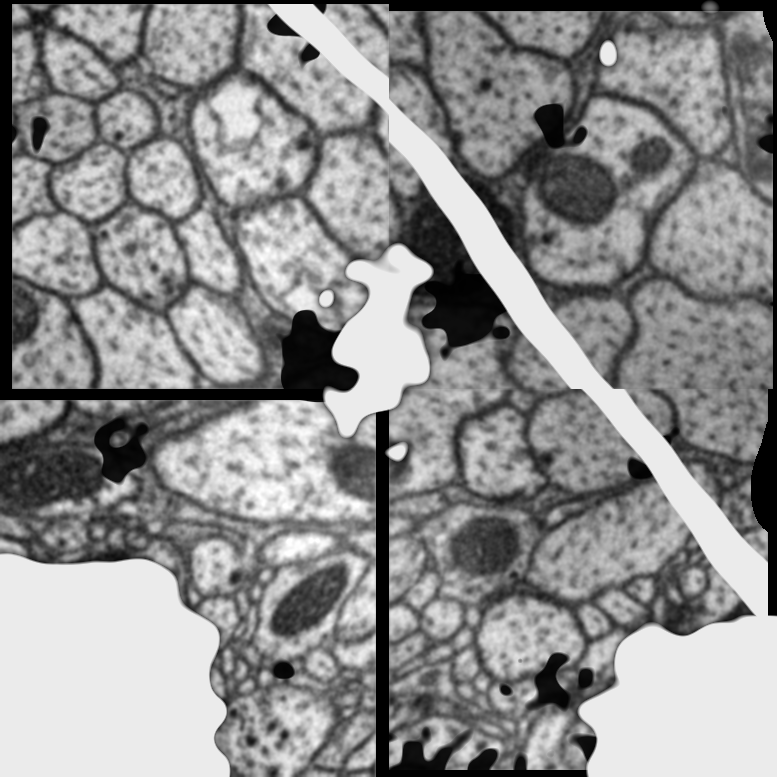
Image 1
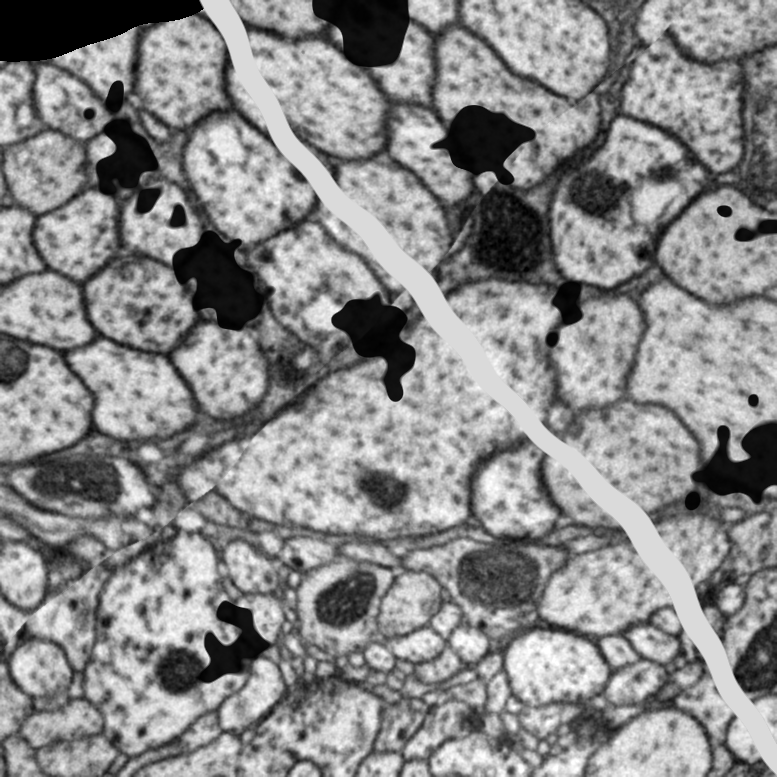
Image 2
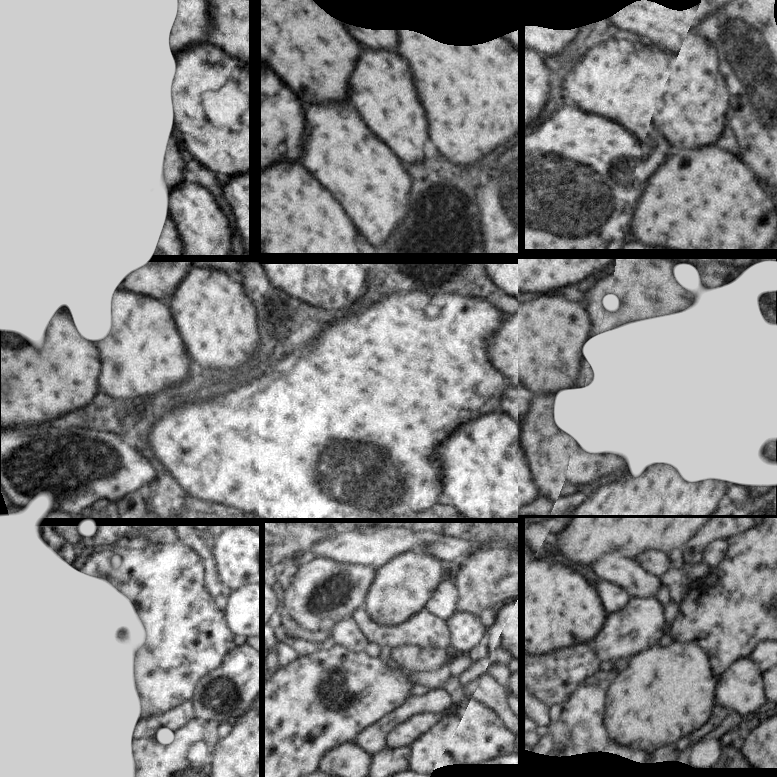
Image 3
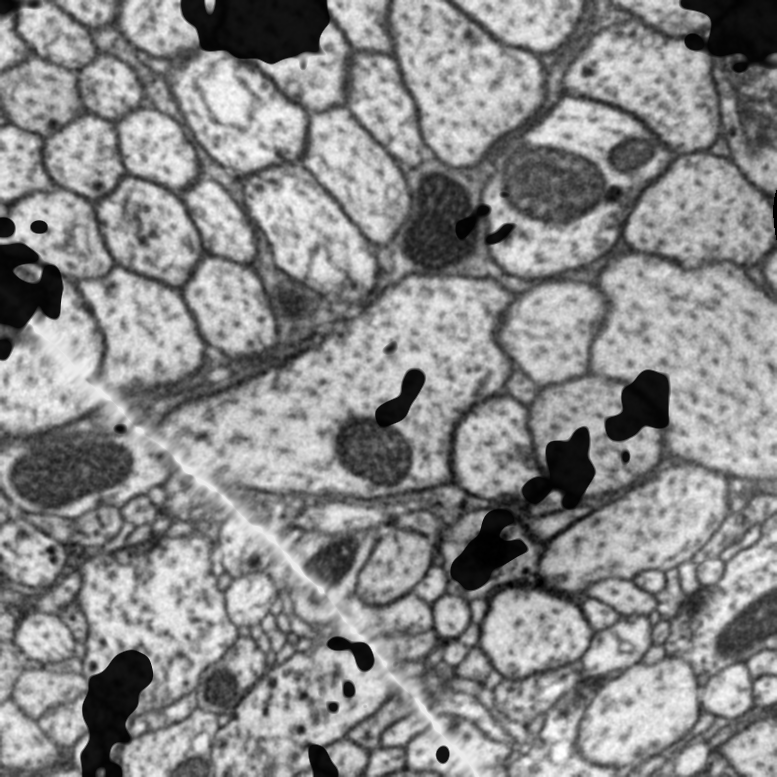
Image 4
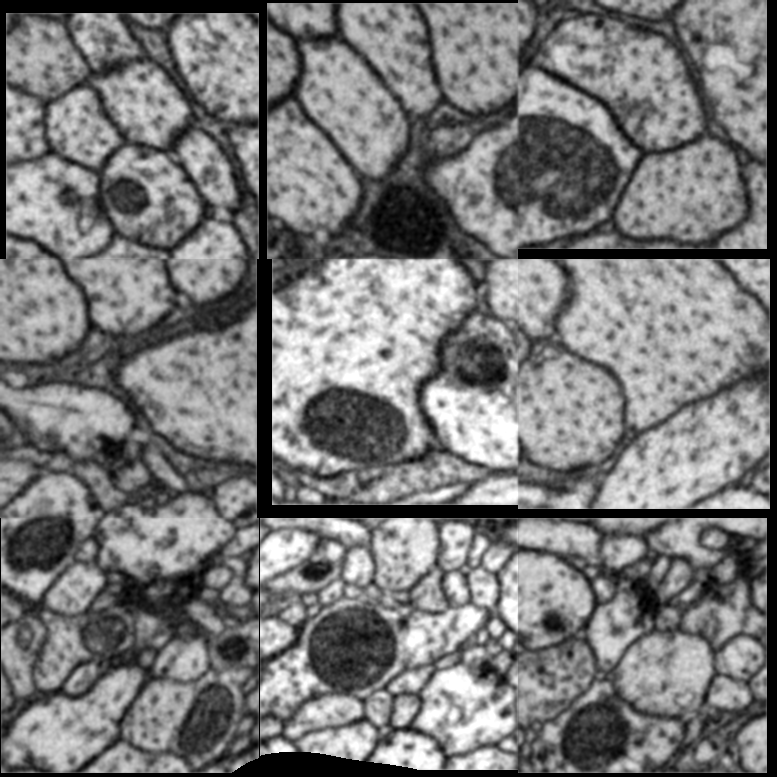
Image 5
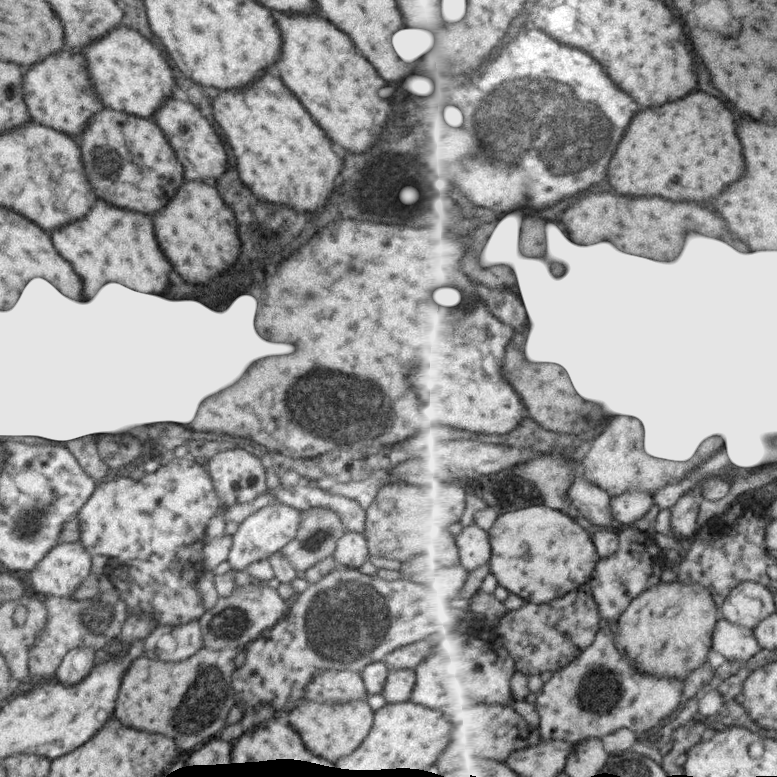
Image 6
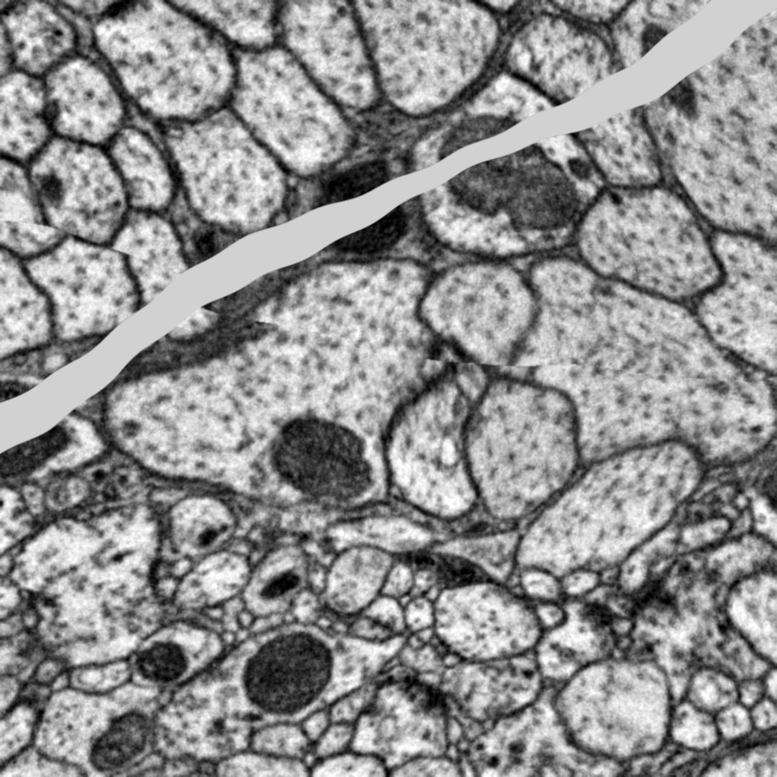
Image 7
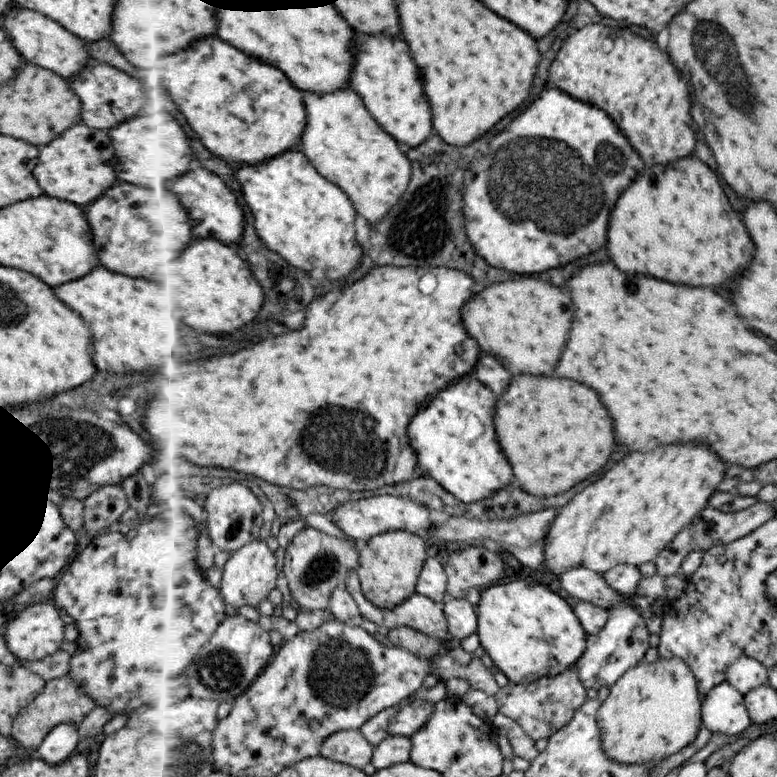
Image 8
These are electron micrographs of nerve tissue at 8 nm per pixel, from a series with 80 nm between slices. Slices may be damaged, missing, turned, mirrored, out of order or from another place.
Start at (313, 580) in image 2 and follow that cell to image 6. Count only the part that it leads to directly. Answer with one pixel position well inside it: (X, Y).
(320, 529)

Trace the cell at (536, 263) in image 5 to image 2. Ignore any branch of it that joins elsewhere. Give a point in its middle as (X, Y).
(594, 347)

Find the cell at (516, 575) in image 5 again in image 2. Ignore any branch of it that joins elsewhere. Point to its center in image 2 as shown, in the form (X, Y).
(548, 666)

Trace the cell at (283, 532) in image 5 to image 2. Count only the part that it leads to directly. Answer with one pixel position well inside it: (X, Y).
(259, 619)

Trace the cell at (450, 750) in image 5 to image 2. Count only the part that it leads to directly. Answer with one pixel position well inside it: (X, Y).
(485, 761)

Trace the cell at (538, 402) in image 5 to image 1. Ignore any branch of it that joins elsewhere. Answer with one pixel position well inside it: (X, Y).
(584, 442)

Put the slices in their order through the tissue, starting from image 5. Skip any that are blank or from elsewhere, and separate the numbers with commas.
5, 6, 7, 8, 3, 4, 1, 2

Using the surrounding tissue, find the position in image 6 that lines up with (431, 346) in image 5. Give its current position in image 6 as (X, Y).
(404, 322)

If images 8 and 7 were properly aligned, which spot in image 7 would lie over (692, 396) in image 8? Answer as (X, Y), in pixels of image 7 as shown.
(672, 405)

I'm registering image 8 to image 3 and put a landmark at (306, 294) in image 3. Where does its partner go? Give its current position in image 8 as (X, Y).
(318, 272)

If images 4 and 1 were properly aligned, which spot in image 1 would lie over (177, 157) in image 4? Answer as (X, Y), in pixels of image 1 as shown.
(172, 178)

